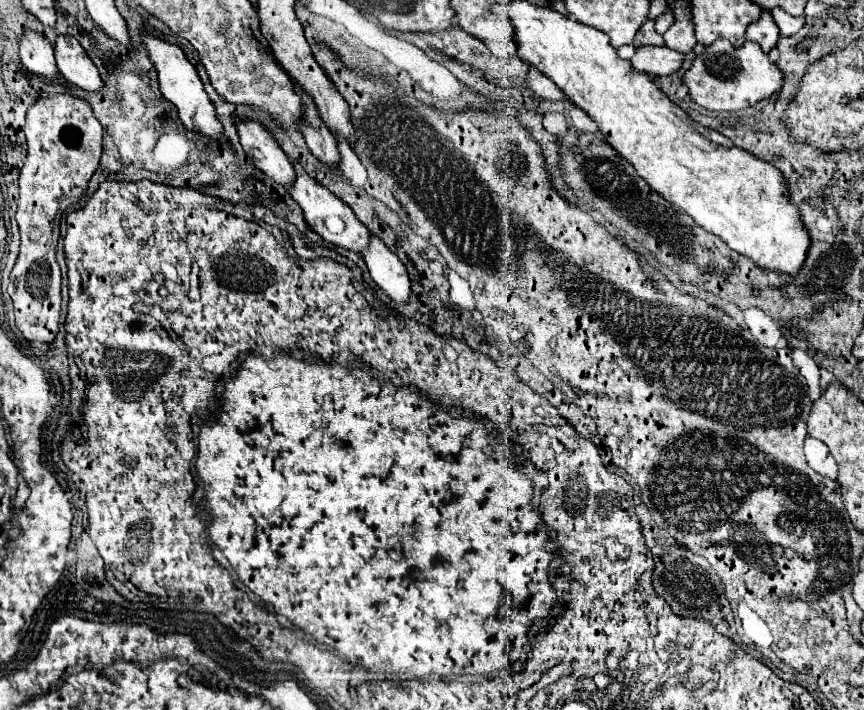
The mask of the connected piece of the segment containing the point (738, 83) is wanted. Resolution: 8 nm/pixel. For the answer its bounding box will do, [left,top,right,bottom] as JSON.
[684,38,782,110]

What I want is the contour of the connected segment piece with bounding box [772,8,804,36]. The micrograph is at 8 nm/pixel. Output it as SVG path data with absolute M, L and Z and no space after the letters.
M774 8L772 16L774 16L774 22L780 28L780 36L790 36L790 34L794 34L804 24L804 16L794 18L794 16L786 14L782 8Z

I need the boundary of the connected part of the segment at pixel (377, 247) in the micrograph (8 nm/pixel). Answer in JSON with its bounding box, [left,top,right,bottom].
[362,236,412,304]

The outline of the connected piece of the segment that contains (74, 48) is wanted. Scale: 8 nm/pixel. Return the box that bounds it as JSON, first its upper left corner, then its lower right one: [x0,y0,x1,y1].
[54,36,104,92]

